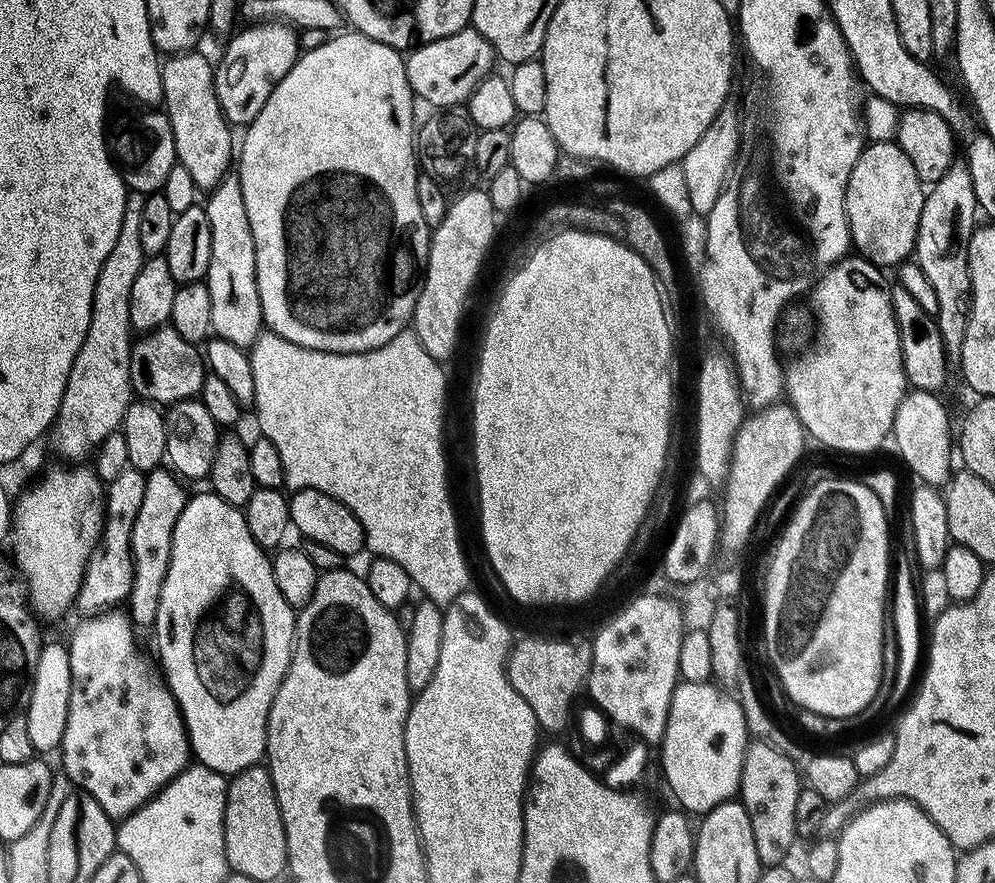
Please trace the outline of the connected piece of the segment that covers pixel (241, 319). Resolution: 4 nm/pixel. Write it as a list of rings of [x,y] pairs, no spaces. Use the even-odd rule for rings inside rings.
[[[225,176],[217,188],[207,193],[208,201],[203,205],[210,218],[210,270],[206,283],[210,290],[212,332],[234,346],[248,350],[260,337],[265,327],[262,302],[256,281],[256,247],[254,234],[250,230],[250,218],[246,218],[246,202],[242,198],[240,177]]]

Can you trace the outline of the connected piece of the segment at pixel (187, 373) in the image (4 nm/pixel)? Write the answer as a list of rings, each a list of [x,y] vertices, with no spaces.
[[[171,326],[153,328],[133,343],[130,354],[132,391],[141,401],[157,406],[171,406],[199,397],[206,375],[206,360],[201,349],[186,342]]]

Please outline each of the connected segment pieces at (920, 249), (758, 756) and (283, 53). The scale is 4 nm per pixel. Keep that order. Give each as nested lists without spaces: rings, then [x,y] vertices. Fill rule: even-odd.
[[[956,162],[948,173],[927,189],[922,218],[918,218],[918,234],[914,262],[922,266],[934,295],[938,298],[936,325],[942,334],[949,361],[959,361],[962,342],[966,338],[968,309],[972,302],[972,279],[968,269],[968,243],[978,227],[978,207],[968,173],[967,163]]]
[[[756,738],[749,743],[742,762],[738,799],[746,814],[750,814],[750,830],[754,834],[754,846],[758,846],[761,865],[784,864],[792,843],[797,843],[794,809],[801,787],[801,769],[782,750],[776,749],[764,738]]]
[[[263,21],[248,26],[248,29],[237,31],[228,41],[224,54],[215,67],[215,93],[218,94],[219,106],[231,125],[246,126],[262,110],[262,106],[276,89],[278,82],[293,68],[300,57],[297,31],[283,21]]]

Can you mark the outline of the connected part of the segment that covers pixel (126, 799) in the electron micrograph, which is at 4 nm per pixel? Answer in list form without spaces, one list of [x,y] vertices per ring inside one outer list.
[[[112,606],[94,616],[84,616],[81,624],[66,640],[70,658],[70,710],[66,730],[58,749],[62,771],[72,779],[77,789],[89,792],[106,810],[113,821],[119,822],[137,812],[147,800],[166,787],[190,763],[188,731],[184,715],[172,697],[161,673],[148,665],[136,645],[137,629],[127,611]]]

